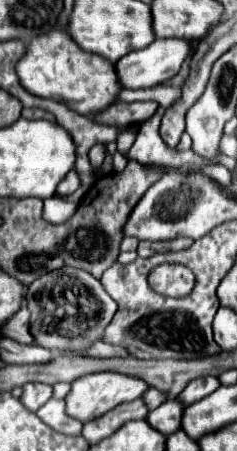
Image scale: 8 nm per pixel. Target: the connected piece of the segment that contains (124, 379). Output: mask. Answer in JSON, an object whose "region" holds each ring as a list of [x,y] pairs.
{"region":[[[117,372],[87,374],[71,384],[71,392],[65,398],[67,414],[79,422],[89,422],[89,420],[103,416],[105,412],[109,412],[111,408],[115,408],[121,402],[133,402],[133,400],[141,398],[141,394],[145,390],[149,390],[149,384],[145,380],[129,376],[129,374],[117,374]]]}

